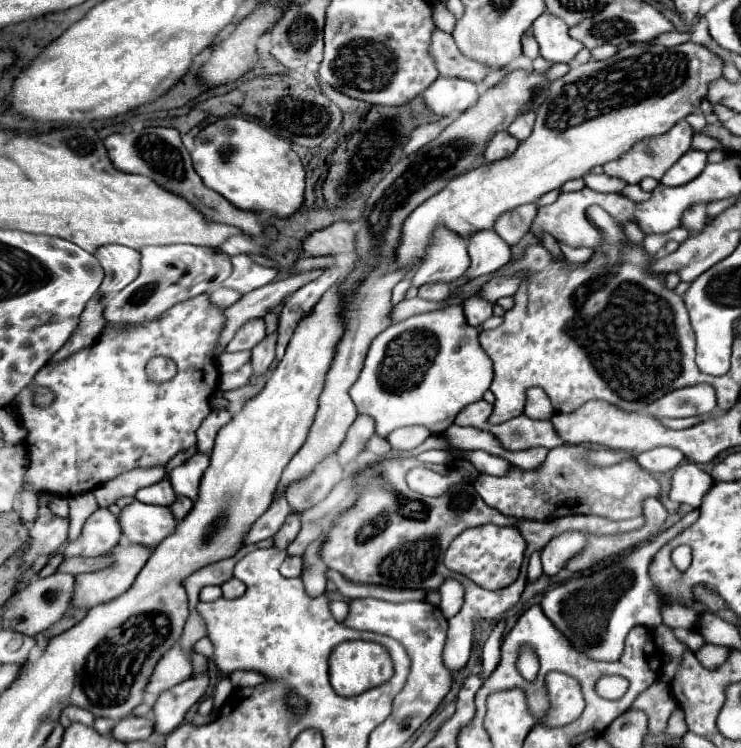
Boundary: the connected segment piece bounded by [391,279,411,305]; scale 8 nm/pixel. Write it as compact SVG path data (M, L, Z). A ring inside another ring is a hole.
M403 279L403 281L399 281L395 287L393 287L393 297L391 297L391 303L393 305L397 305L399 301L403 301L405 299L405 293L407 293L407 289L411 287L411 281L409 279Z

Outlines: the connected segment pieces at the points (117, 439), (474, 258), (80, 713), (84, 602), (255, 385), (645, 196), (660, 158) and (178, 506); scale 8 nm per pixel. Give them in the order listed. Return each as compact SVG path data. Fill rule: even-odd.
M197 295L197 297L193 297L193 299L185 301L185 303L173 305L169 311L165 311L165 313L163 313L159 319L155 319L153 323L145 323L145 325L129 327L129 329L119 329L119 331L117 331L117 329L105 329L105 331L101 333L101 337L99 337L91 347L77 351L73 357L69 357L69 359L65 359L65 361L61 361L61 363L47 363L47 365L35 375L35 381L33 381L25 391L21 391L21 393L17 395L17 399L13 401L13 407L15 407L15 411L21 415L23 425L25 425L25 421L27 421L27 449L29 449L29 455L31 455L31 461L33 461L33 463L29 465L27 473L25 473L25 481L27 481L27 483L33 483L33 487L35 487L37 493L47 493L47 491L49 491L49 493L53 493L53 495L73 497L73 495L79 495L79 493L89 493L89 491L93 491L95 487L107 483L109 479L115 479L115 477L121 475L121 473L131 471L131 469L137 469L137 467L163 467L163 465L165 465L171 457L175 457L179 451L185 451L185 449L193 447L195 441L197 441L197 439L195 439L195 431L199 429L199 425L203 423L203 419L211 413L209 397L217 391L219 371L217 371L217 363L213 361L213 349L215 349L215 345L217 345L219 331L221 331L223 323L225 323L225 317L223 317L221 309L215 307L215 305L211 305L209 299L207 299L207 295ZM159 355L161 355L161 357L169 357L169 359L175 361L175 365L177 365L177 375L175 375L171 381L153 383L153 381L147 377L147 373L145 373L147 361L149 361L151 357L159 357ZM197 357L205 359L205 365L201 367L203 371L199 371L199 369L195 369L195 367L191 365L191 359L197 359ZM37 387L47 387L47 389L53 391L53 403L51 403L49 407L37 407L37 405L33 403L33 391L35 391Z
M479 231L467 239L467 251L471 265L465 271L465 279L475 279L493 273L509 263L509 245L495 231Z
M75 705L65 707L59 715L59 721L61 721L63 727L69 727L69 723L73 723L73 721L79 721L83 725L93 725L93 719L95 717L87 709L81 709L81 707L75 707Z
M129 545L129 547L115 547L109 553L115 559L115 567L97 571L97 573L85 573L85 575L75 575L75 589L73 589L73 599L71 599L71 607L75 609L93 609L101 603L109 603L115 597L123 595L135 581L137 573L141 571L141 567L145 565L145 561L151 555L151 549L143 547L143 545Z
M277 331L267 335L257 347L251 349L251 361L253 361L253 377L249 379L247 385L243 385L241 389L233 389L223 392L223 397L227 401L233 403L241 403L247 401L249 397L257 395L257 391L261 391L261 387L265 385L265 373L269 369L269 365L275 359L275 345L277 345Z
M638 184L626 185L626 187L622 191L622 194L636 202L646 201L651 197L651 193L644 192L642 189L639 188Z
M679 121L671 131L667 131L665 135L661 137L653 137L653 139L647 139L647 141L641 141L633 147L633 151L629 151L627 155L623 155L621 159L617 161L609 161L603 165L605 173L607 175L613 175L617 179L625 179L625 183L639 183L641 179L645 177L653 177L653 179L661 179L671 165L675 165L679 161L679 157L683 153L689 151L691 147L691 137L693 137L693 129L687 121Z
M177 497L177 501L171 505L171 511L175 515L175 519L183 519L189 511L193 509L193 501L191 499L185 499L185 497Z

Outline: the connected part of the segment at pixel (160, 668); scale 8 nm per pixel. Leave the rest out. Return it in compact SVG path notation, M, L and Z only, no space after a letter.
M177 643L177 647L171 647L161 661L157 663L157 669L153 671L145 691L153 693L153 695L161 695L163 691L175 687L177 683L189 679L193 675L193 663L191 663L191 653L185 653L181 649L181 645Z

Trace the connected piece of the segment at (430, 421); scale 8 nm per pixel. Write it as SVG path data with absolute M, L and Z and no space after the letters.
M461 305L389 325L373 339L363 371L349 389L357 411L375 419L381 437L407 425L423 425L431 433L443 433L453 425L457 413L481 401L491 385L491 359L481 351L477 337L479 329L467 325Z

